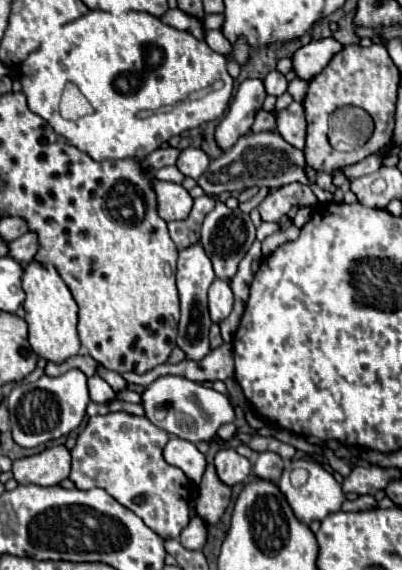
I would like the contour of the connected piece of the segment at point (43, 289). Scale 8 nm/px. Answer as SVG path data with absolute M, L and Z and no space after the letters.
M32 261L24 269L22 287L26 293L24 309L26 309L26 323L28 323L28 339L32 351L52 363L64 363L66 359L80 353L80 341L76 333L76 313L78 305L66 287L66 283L60 279L56 269L44 269L38 261Z

